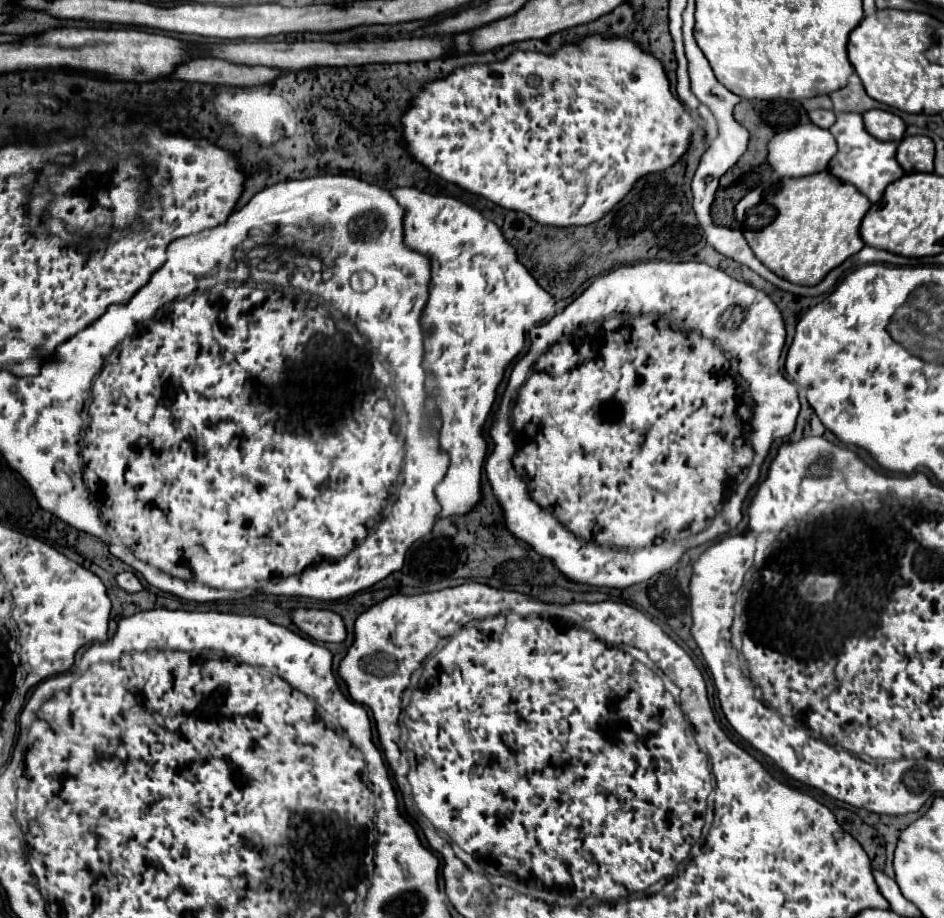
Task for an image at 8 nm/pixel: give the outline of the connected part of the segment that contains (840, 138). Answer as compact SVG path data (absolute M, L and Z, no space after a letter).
M837 113L837 121L831 125L829 131L833 133L833 137L839 143L839 151L835 153L835 157L829 163L829 173L845 183L857 185L857 189L871 203L877 203L883 197L883 191L891 181L897 181L899 177L903 177L905 171L901 169L901 165L895 159L897 143L895 141L879 141L873 135L869 135L865 131L863 117L859 113Z

